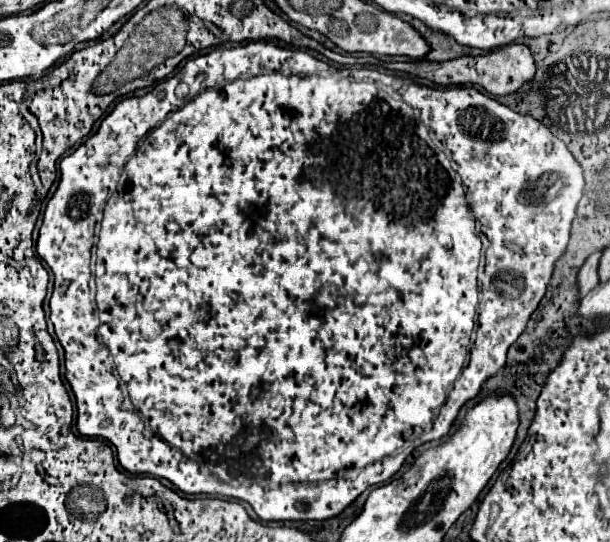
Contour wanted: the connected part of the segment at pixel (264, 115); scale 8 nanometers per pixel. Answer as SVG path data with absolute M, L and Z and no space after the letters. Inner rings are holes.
M249 41L249 43L247 43L247 45L237 45L237 47L229 47L229 49L213 49L213 51L211 51L211 53L205 53L205 55L197 55L197 57L193 57L193 59L189 59L189 61L187 61L187 63L185 63L185 67L183 67L183 69L181 69L181 71L179 71L179 73L177 73L177 75L175 75L175 77L171 77L171 79L165 79L165 81L163 81L163 83L159 83L159 85L155 85L155 87L153 87L153 89L151 89L151 93L147 93L147 95L143 95L143 97L131 97L131 99L125 99L125 101L121 101L121 103L117 103L117 107L115 107L115 109L113 109L113 111L111 111L111 113L109 113L109 115L107 115L107 117L105 117L105 119L103 119L103 121L101 121L101 125L99 125L99 129L97 129L97 133L95 133L95 135L93 135L93 137L89 137L89 139L87 139L87 141L85 141L85 143L83 143L83 145L81 145L81 147L77 147L77 149L75 149L75 151L73 151L73 153L71 153L71 155L67 155L67 157L63 157L63 161L61 161L61 179L59 179L59 185L57 185L57 191L55 191L55 193L53 193L53 197L51 197L51 199L49 199L49 203L47 203L47 209L45 209L45 215L43 215L43 225L41 225L41 229L39 229L39 239L37 239L37 253L39 253L39 257L41 257L41 259L43 259L43 261L45 261L45 263L47 263L47 265L49 265L49 267L51 267L51 271L53 271L53 275L55 275L55 289L53 289L53 295L51 295L51 303L49 303L49 305L51 305L51 315L49 315L49 317L51 317L51 321L53 321L53 325L55 325L55 335L57 335L57 339L59 339L59 343L61 343L61 345L63 345L63 349L65 349L65 369L67 369L67 371L65 371L65 377L67 377L67 381L69 381L69 385L71 385L71 389L73 389L73 393L75 393L75 401L77 401L77 429L79 429L79 433L81 433L81 435L85 435L85 437L87 437L87 435L99 435L99 437L103 437L103 439L107 439L107 441L111 441L111 443L113 443L113 445L115 445L115 449L117 449L117 457L119 457L119 463L121 463L121 465L123 465L123 469L127 469L127 471L129 471L129 473L145 473L145 475L155 475L155 477L163 477L163 479L167 479L167 481L171 481L171 483L173 483L173 485L175 485L175 487L177 487L177 489L181 489L181 491L183 491L183 493L187 493L187 495L199 495L199 493L205 493L205 495L225 495L225 497L233 497L233 499L241 499L241 501L247 501L247 503L249 503L249 505L251 505L251 507L253 507L253 509L255 509L255 513L257 513L257 515L259 515L259 519L263 519L263 521L299 521L299 519L317 519L317 521L321 521L321 519L331 519L331 517L337 517L337 515L339 515L339 513L341 513L341 511L343 511L343 509L345 509L345 507L349 507L349 505L351 505L351 503L353 503L353 501L355 501L355 499L357 499L357 497L359 497L359 495L361 495L361 493L363 493L363 491L365 491L365 489L367 489L367 487L371 487L371 485L381 485L381 483L385 483L385 481L387 481L387 479L391 479L391 477L393 477L393 475L395 475L395 473L397 473L397 471L399 471L399 469L401 469L401 465L403 465L403 463L405 463L405 457L407 457L407 455L411 455L411 451L413 451L413 449L415 449L415 447L419 447L419 445L423 445L423 443L427 443L427 441L435 441L435 439L441 439L441 437L445 437L445 435L447 435L447 433L449 433L449 431L451 431L451 427L453 427L453 421L455 421L455 419L457 419L457 415L459 415L459 411L461 411L461 407L463 407L463 405L465 405L465 403L467 403L467 401L471 401L471 399L475 399L475 397L477 397L477 395L479 395L479 391L481 391L481 387L483 387L483 383L485 383L485 381L487 381L487 379L489 379L489 377L493 377L493 375L495 375L495 373L497 373L497 371L499 371L499 369L503 369L503 367L505 367L505 359L507 359L507 349L509 349L509 347L511 347L511 345L513 345L513 343L515 343L515 341L517 341L517 337L519 337L519 335L521 335L521 333L523 333L523 331L525 331L525 327L527 327L527 321L529 321L529 317L531 317L531 313L533 313L533 311L535 311L535 309L537 309L537 307L539 307L539 301L541 301L541 299L543 299L543 295L545 295L545 291L547 291L547 285L549 285L549 279L551 279L551 275L553 275L553 269L555 269L555 263L557 263L557 259L559 259L559 257L561 257L561 255L563 255L563 253L565 253L565 247L567 247L567 243L569 243L569 231L571 231L571 223L573 223L573 219L575 219L575 211L577 211L577 205L579 205L579 201L581 201L581 197L583 197L583 189L585 189L585 177L583 177L583 167L581 167L581 165L579 165L579 161L577 161L577 159L575 159L575 157L573 157L573 153L571 153L571 151L569 151L569 149L567 149L567 147L565 147L565 143L563 143L563 141L561 141L561 139L557 139L557 137L555 137L555 135L553 135L553 133L551 133L551 131L549 131L549 129L547 129L547 127L545 127L545 125L543 125L543 123L539 123L539 121L537 121L537 119L533 119L533 117L529 117L529 115L519 115L519 113L515 113L515 111L511 111L511 109L509 109L509 107L505 107L505 105L501 105L501 103L497 103L497 101L495 101L495 99L491 99L491 97L489 97L489 95L485 95L485 93L481 93L481 91L477 91L477 89L475 89L475 87L448 87L448 88L432 88L432 87L427 87L427 85L419 85L419 83L415 83L415 81L413 81L413 79L405 79L405 78L403 78L403 77L402 77L402 76L395 76L395 75L393 75L393 72L390 72L390 71L387 71L387 70L385 70L385 69L384 69L384 68L380 68L380 67L361 67L361 66L354 66L354 67L350 67L350 68L349 68L349 67L348 67L348 68L346 68L346 67L342 67L342 68L338 68L338 69L335 69L335 68L334 68L334 69L333 69L333 67L331 67L331 65L327 65L327 63L325 63L325 61L319 61L319 59L315 59L315 57L314 57L314 56L313 56L313 55L312 55L312 54L310 54L310 53L309 53L309 52L307 52L307 51L303 51L303 50L300 50L300 49L297 49L297 50L295 50L295 49L293 49L293 48L288 48L288 47L286 47L286 48L285 48L285 49L281 49L281 47L275 47L275 45L269 45L269 43L261 43L261 41ZM179 83L185 83L185 85L187 85L187 87L189 87L189 93L187 93L187 95L185 95L185 97L179 97L179 95L177 95L177 93L175 93L175 89L177 89L177 85L179 85ZM99 219L101 219L101 227L99 227L99 239L97 239L97 243L95 243L95 225L97 225L97 223L99 223ZM93 245L95 245L95 247L97 247L97 249L95 249L95 253L97 253L97 261L95 261L95 289L97 289L97 295L95 295L95 303L93 303L93 301L91 301L91 297L89 297L89 277L91 277L91 263L89 263L89 261L91 261L91 247L93 247ZM475 309L477 309L477 323L479 323L479 325L477 325L477 327L475 327L475 331L473 331L473 325L475 325L475 323L473 323L473 317L475 317Z

